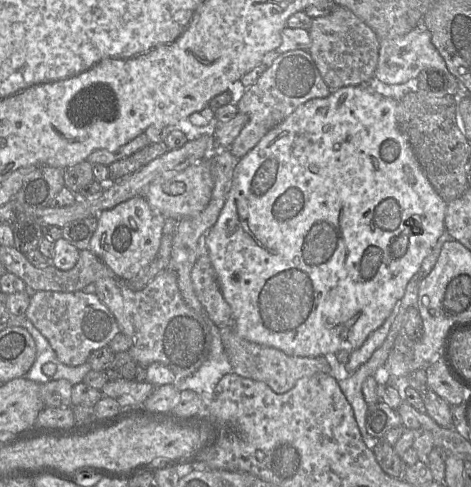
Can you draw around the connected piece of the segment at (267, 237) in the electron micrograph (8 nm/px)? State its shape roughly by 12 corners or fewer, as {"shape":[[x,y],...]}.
{"shape":[[368,85],[300,105],[206,237],[232,328],[352,351],[447,203]]}

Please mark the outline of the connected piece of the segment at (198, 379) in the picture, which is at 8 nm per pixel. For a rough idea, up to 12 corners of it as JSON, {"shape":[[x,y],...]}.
{"shape":[[224,349],[207,359],[192,375],[176,378],[181,393],[197,392],[205,411],[216,385],[232,372]]}

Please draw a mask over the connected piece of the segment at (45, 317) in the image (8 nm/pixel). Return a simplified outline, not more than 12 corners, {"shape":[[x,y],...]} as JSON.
{"shape":[[31,292],[26,316],[68,366],[121,332],[99,297]]}

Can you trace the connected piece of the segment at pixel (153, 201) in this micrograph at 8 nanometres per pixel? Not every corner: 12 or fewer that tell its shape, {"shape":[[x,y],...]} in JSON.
{"shape":[[211,162],[167,171],[140,194],[165,218],[195,216],[214,187]]}

